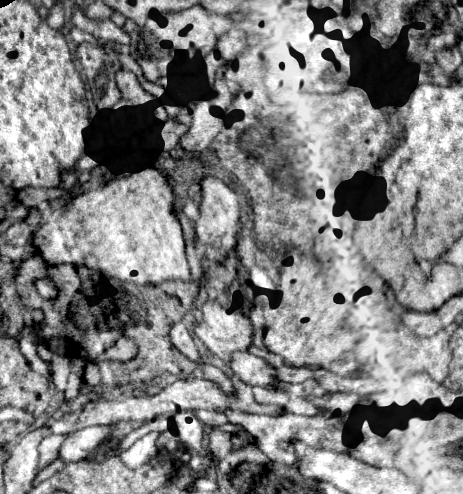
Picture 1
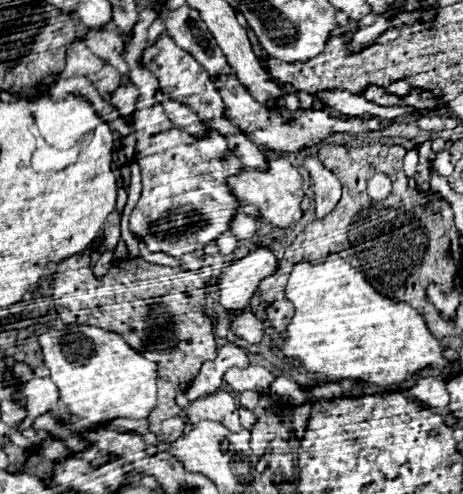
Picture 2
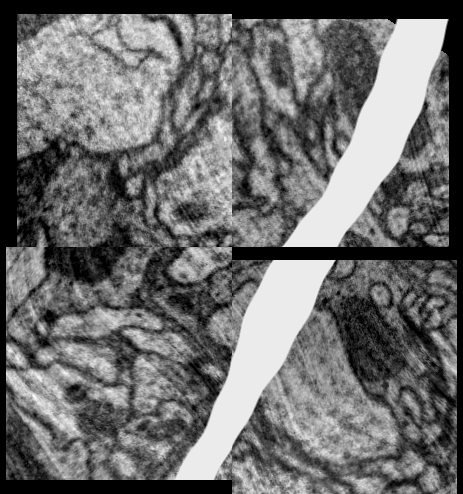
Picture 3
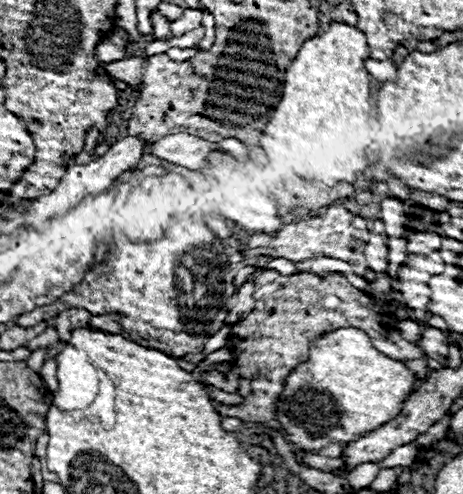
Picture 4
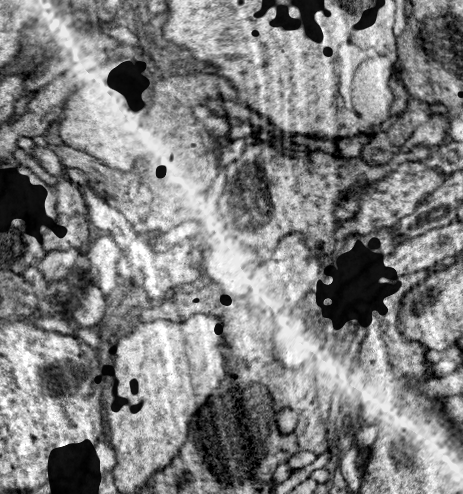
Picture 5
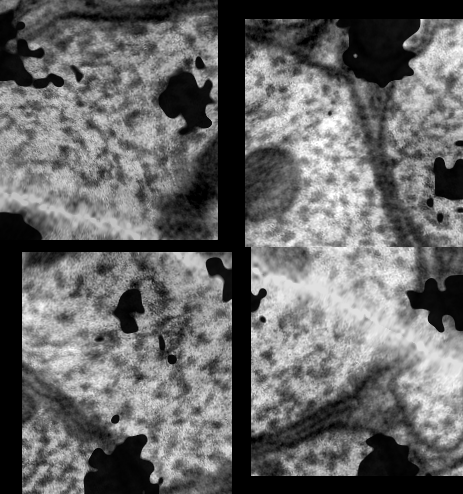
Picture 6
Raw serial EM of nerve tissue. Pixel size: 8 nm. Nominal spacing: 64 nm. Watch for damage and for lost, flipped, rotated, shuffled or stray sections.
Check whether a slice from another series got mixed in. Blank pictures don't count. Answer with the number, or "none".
6

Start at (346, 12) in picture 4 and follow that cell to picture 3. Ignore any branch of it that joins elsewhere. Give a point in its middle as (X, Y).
(431, 480)

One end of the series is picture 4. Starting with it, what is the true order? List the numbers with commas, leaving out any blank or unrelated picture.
4, 5, 2, 3, 1

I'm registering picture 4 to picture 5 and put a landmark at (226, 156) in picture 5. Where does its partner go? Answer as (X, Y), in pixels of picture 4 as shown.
(218, 339)

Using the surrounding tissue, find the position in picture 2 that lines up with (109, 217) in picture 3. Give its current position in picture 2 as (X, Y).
(121, 282)

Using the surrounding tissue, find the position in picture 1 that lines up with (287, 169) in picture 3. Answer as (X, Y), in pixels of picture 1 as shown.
(255, 395)

